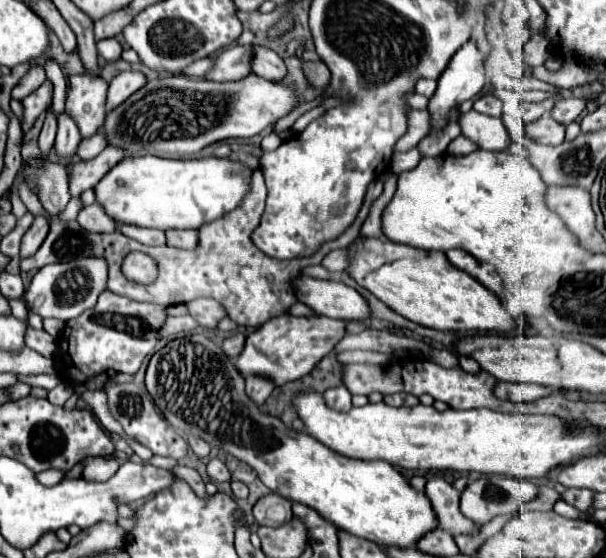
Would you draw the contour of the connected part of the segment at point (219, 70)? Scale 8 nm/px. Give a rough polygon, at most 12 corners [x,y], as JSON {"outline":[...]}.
{"outline":[[249,44],[213,56],[203,78],[227,82],[249,70]]}

